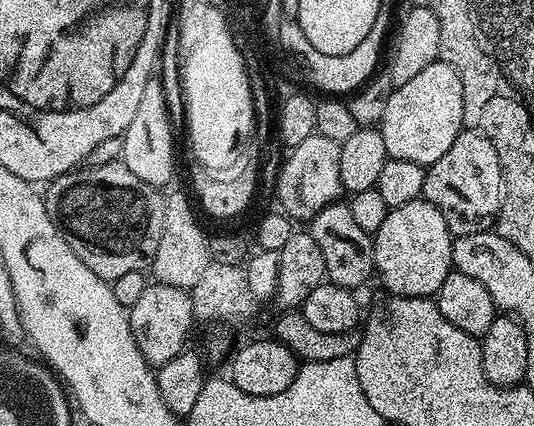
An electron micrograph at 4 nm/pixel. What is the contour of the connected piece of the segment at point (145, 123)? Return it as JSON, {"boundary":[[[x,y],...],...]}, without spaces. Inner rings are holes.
{"boundary":[[[154,73],[143,89],[135,121],[127,125],[123,136],[120,162],[147,185],[158,189],[170,186],[168,183],[173,179],[173,127],[169,124],[169,107],[165,104],[165,87],[161,84],[160,74]]]}

